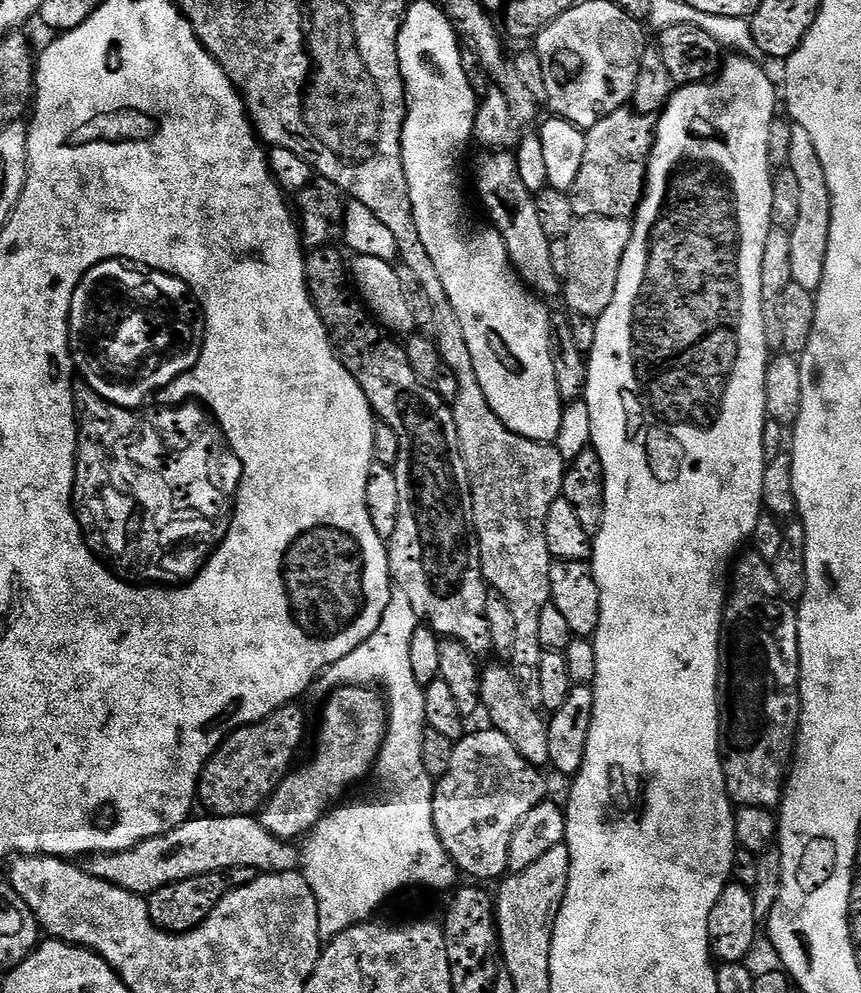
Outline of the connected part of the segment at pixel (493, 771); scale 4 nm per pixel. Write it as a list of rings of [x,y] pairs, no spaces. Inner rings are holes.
[[[487,730],[488,732],[472,732],[469,731],[461,740],[454,743],[454,758],[450,758],[450,770],[446,770],[444,776],[439,777],[434,784],[434,826],[438,830],[438,838],[442,842],[442,846],[446,850],[446,854],[450,854],[450,858],[455,862],[457,869],[461,873],[464,872],[468,876],[473,876],[473,881],[484,882],[480,880],[499,881],[501,877],[508,872],[508,859],[510,858],[510,842],[512,836],[518,830],[518,826],[522,822],[522,818],[526,818],[526,814],[530,814],[530,810],[534,810],[534,806],[538,806],[549,795],[548,784],[544,781],[544,772],[536,768],[528,762],[526,758],[514,750],[514,742],[510,742],[510,738],[506,738],[506,734],[495,730]]]

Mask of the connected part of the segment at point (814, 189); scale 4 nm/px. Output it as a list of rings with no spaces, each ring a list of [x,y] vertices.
[[[793,127],[790,134],[790,158],[787,165],[794,170],[800,188],[800,209],[798,222],[790,229],[790,274],[792,283],[802,286],[802,290],[817,293],[822,286],[822,278],[826,270],[826,258],[830,246],[830,214],[832,199],[826,186],[826,170],[822,170],[822,162],[814,151],[814,141],[805,128]]]

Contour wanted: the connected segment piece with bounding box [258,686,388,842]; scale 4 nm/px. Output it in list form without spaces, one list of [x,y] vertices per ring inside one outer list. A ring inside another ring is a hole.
[[[341,687],[325,700],[328,701],[324,704],[324,721],[320,724],[320,737],[316,740],[312,761],[285,776],[258,813],[261,826],[280,840],[292,842],[297,839],[295,836],[303,837],[311,832],[321,816],[341,799],[344,788],[358,783],[367,772],[373,771],[384,746],[388,705],[375,687]]]

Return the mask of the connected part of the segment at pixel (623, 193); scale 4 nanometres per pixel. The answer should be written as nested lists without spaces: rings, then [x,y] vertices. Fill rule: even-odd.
[[[625,106],[614,110],[614,114],[606,114],[606,118],[584,132],[586,155],[570,193],[577,218],[601,216],[626,220],[635,217],[648,180],[648,160],[656,141],[656,122],[657,117],[643,116],[635,108]]]

